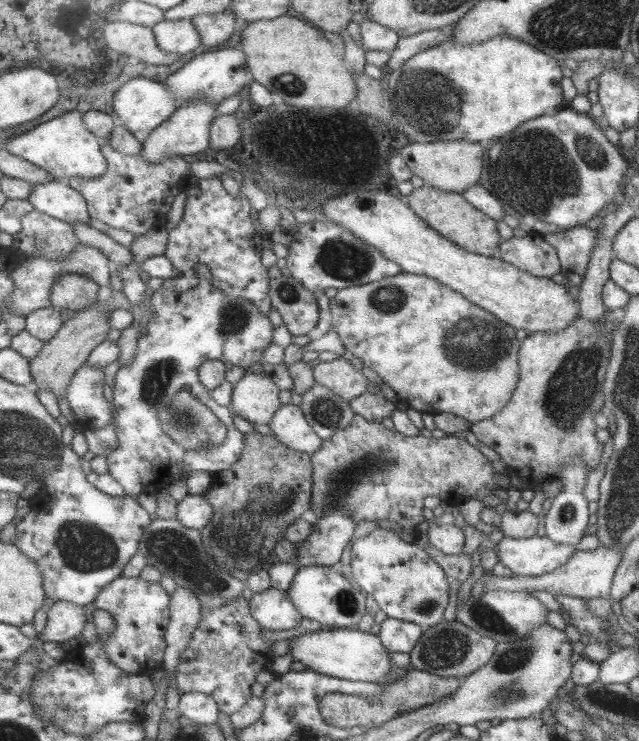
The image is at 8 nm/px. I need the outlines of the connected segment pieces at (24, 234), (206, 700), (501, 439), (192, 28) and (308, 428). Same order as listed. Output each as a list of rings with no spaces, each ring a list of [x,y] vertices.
[[[33,209],[22,220],[21,232],[13,235],[14,250],[24,257],[45,257],[64,259],[80,242],[71,223],[53,218],[44,212]]]
[[[183,692],[177,708],[180,714],[205,725],[215,724],[219,720],[219,711],[221,711],[217,701],[202,692]]]
[[[607,308],[604,312],[603,319],[597,326],[593,326],[589,320],[578,314],[567,328],[559,332],[528,334],[519,344],[519,377],[511,399],[491,418],[469,425],[468,430],[476,436],[478,442],[482,442],[499,456],[505,466],[505,474],[508,477],[515,476],[515,480],[521,482],[519,489],[529,484],[540,485],[545,479],[558,479],[563,464],[567,464],[575,456],[585,464],[588,473],[599,464],[603,444],[593,435],[597,427],[592,418],[595,412],[604,408],[601,386],[611,357],[611,334],[619,325],[620,314],[620,311]]]
[[[191,18],[161,21],[152,29],[161,50],[171,54],[189,54],[202,44],[200,32]]]
[[[285,404],[268,422],[274,436],[289,448],[308,454],[322,450],[324,438],[309,424],[304,410],[295,404]]]

